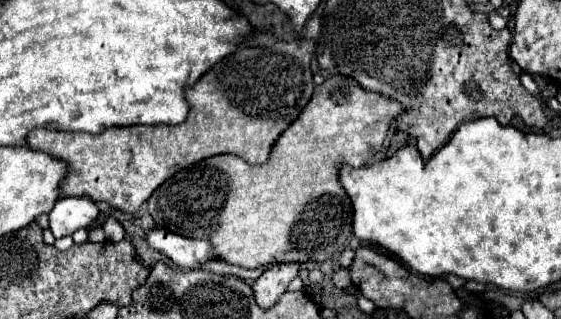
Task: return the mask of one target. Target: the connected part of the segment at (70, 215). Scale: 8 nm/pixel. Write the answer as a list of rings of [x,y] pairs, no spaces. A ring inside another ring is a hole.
[[[62,197],[50,211],[50,231],[56,239],[72,235],[76,229],[88,229],[98,217],[98,207],[86,197]]]

